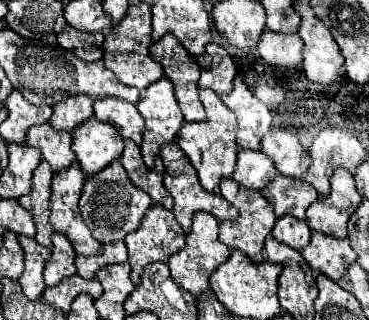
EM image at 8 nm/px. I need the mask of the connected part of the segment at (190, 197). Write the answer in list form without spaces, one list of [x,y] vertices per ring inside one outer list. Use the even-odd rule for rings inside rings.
[[[166,143],[162,149],[160,149],[160,157],[164,161],[164,187],[168,189],[168,193],[174,197],[174,217],[176,221],[180,223],[180,227],[184,229],[184,233],[190,231],[192,227],[192,217],[196,211],[206,211],[210,215],[214,215],[218,221],[224,221],[224,219],[234,219],[238,215],[238,211],[228,205],[226,199],[222,199],[222,195],[216,195],[216,193],[208,193],[204,191],[204,187],[200,185],[198,181],[198,175],[196,175],[196,169],[192,167],[192,163],[188,161],[188,157],[184,155],[184,151],[178,147],[178,143]]]

